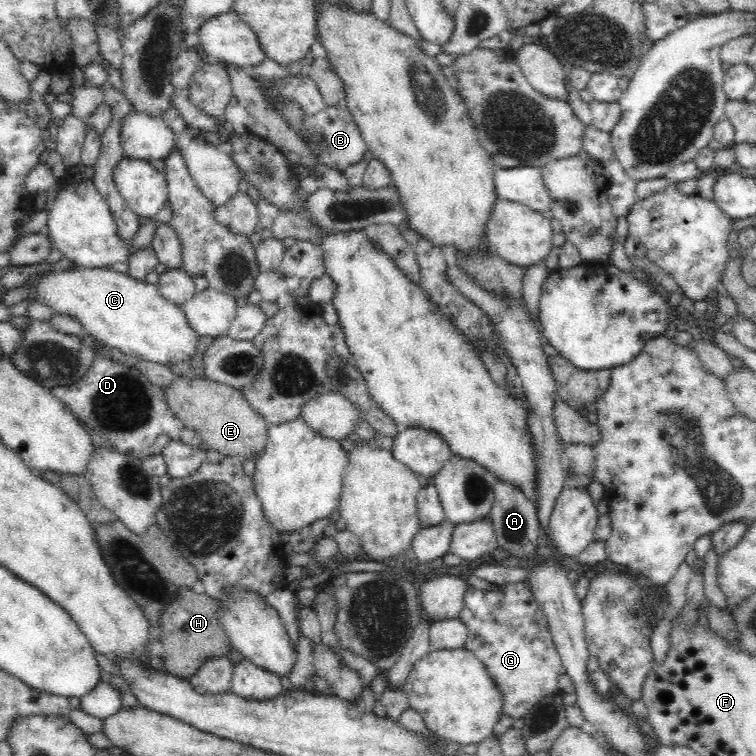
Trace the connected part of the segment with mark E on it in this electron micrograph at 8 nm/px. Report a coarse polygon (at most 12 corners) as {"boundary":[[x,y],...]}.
{"boundary":[[176,376],[168,406],[209,449],[260,459],[266,419],[242,391]]}

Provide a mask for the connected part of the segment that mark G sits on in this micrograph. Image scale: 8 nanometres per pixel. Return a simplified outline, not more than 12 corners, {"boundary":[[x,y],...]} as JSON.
{"boundary":[[526,581],[469,586],[465,649],[522,719],[566,670]]}

